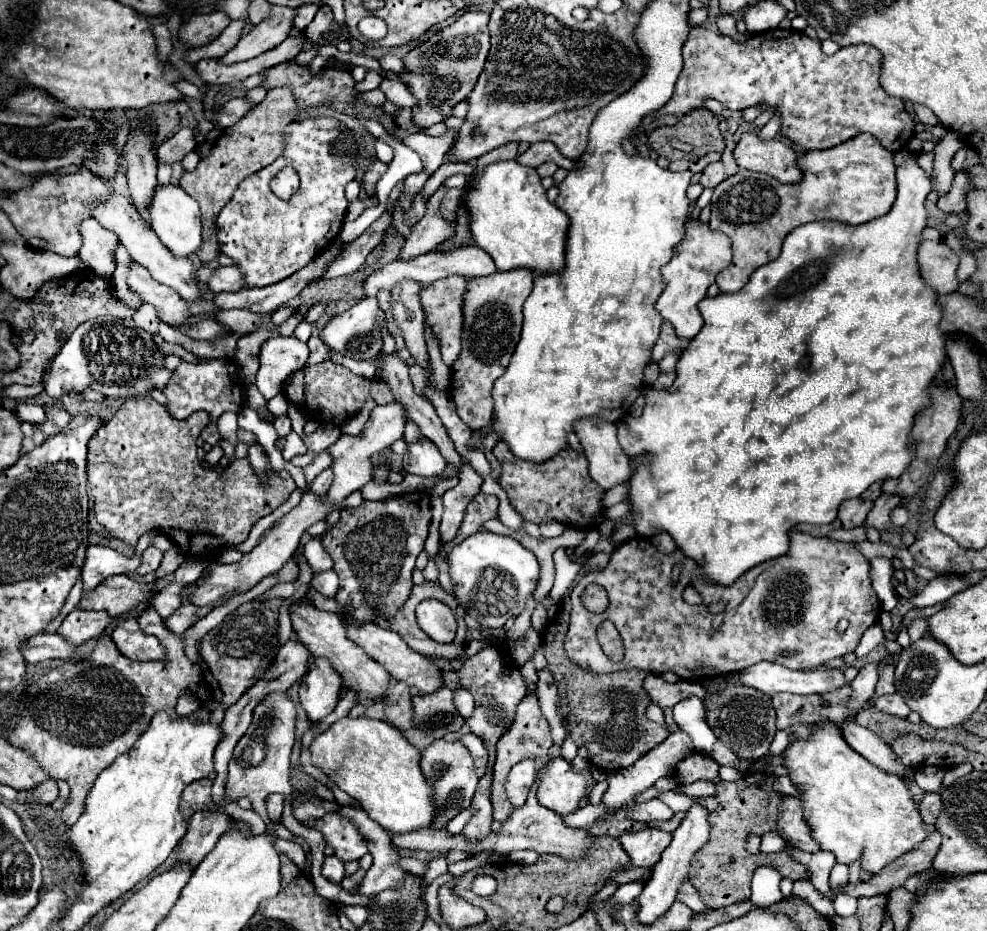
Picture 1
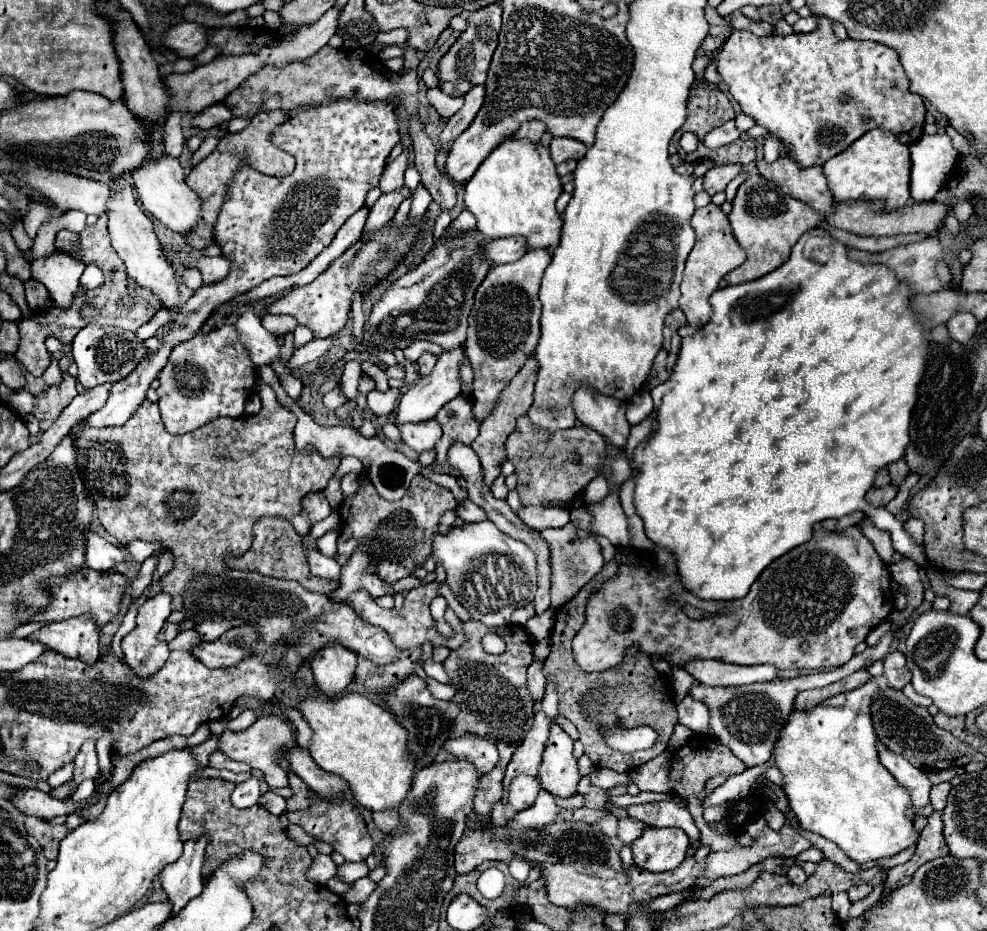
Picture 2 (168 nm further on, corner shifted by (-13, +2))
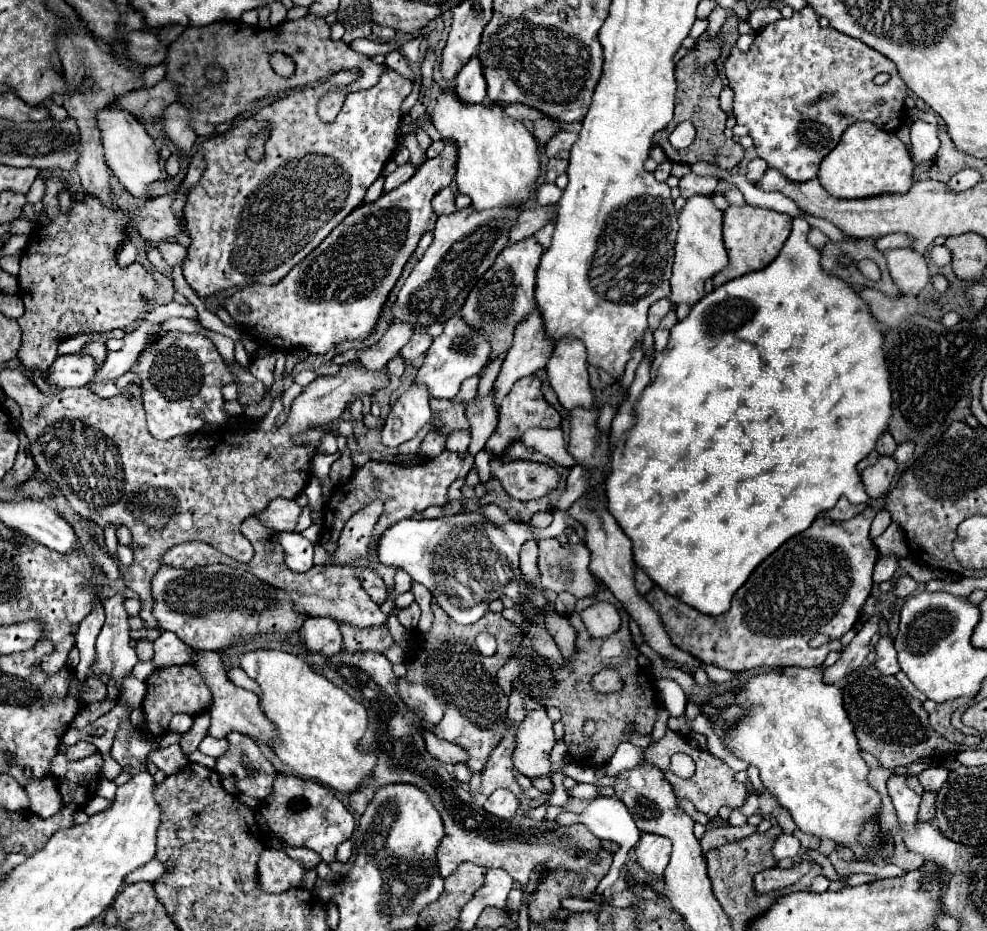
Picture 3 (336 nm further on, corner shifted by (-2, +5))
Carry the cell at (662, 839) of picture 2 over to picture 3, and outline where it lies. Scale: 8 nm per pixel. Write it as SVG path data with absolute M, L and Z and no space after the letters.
M641 833L641 839L635 847L635 857L637 857L637 863L645 871L663 875L663 871L669 863L669 855L671 855L671 841L667 841L665 837L659 837L659 835Z

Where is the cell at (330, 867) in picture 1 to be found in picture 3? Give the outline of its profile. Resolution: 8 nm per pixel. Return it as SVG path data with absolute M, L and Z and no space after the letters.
M267 847L259 857L259 881L267 893L283 893L291 887L299 887L307 869L289 859L283 851Z

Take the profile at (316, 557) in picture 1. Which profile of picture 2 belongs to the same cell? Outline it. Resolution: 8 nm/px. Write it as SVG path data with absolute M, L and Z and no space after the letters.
M330 530L330 532L326 532L326 534L316 542L316 548L318 548L322 554L334 558L334 556L336 556L336 538L338 538L338 530Z

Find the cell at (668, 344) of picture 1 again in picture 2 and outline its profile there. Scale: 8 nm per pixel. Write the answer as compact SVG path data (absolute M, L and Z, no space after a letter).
M674 308L670 312L670 316L666 316L666 320L664 320L664 348L666 350L670 348L670 334L674 330L678 330L680 326L684 326L684 324L686 324L686 316L684 316L684 312L680 308Z

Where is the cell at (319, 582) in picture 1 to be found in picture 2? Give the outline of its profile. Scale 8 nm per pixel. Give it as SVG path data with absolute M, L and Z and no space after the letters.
M310 548L306 558L308 558L308 564L310 564L310 572L314 576L330 578L330 580L340 578L340 564L334 558L328 558L322 552L318 552L318 548Z

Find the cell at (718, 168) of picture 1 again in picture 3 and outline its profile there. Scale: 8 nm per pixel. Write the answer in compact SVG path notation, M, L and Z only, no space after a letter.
M689 173L685 177L681 177L679 181L679 189L681 189L681 197L689 199L693 195L713 195L715 191L715 185L719 183L717 177L713 175L695 175L695 173Z

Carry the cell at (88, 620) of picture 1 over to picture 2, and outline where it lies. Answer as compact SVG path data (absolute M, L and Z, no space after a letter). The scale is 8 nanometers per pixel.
M90 616L68 618L62 622L52 622L32 632L28 640L40 642L46 648L60 652L70 658L80 658L86 664L94 664L98 660L98 634L100 628L94 624Z

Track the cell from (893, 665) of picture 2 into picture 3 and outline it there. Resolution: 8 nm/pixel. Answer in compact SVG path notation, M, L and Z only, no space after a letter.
M881 637L879 643L875 645L875 651L877 651L875 667L879 669L879 673L895 675L899 671L899 663L897 663L897 651L893 647L893 639L891 637Z

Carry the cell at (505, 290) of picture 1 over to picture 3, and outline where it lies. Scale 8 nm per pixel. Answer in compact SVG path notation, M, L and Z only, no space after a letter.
M527 237L525 241L505 247L495 259L493 267L477 281L475 289L471 289L461 309L461 319L467 321L467 325L471 325L473 329L479 329L491 345L491 357L487 365L509 351L509 347L513 345L515 327L523 319L527 319L527 315L537 305L533 299L533 289L535 289L535 271L541 255L543 247L537 243L535 237Z

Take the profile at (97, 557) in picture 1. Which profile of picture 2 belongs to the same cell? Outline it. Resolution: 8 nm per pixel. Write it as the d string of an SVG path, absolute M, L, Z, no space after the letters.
M90 530L84 536L84 546L86 546L86 554L84 554L86 566L92 570L100 570L100 572L112 570L114 564L120 564L126 558L126 550L122 546L114 546Z

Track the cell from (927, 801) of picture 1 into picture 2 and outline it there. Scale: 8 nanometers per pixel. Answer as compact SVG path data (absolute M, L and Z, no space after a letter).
M942 782L942 784L932 786L932 792L930 792L930 802L932 802L934 810L944 810L948 792L950 792L950 782Z

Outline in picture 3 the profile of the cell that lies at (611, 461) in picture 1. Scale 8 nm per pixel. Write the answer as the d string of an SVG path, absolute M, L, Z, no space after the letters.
M573 337L559 341L545 371L561 405L567 411L573 411L577 407L593 409L597 397L593 387L589 385L587 353L581 341Z

